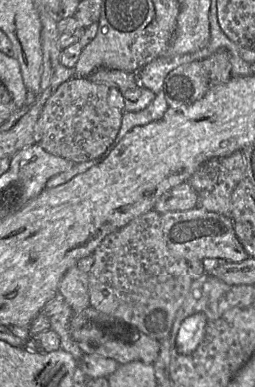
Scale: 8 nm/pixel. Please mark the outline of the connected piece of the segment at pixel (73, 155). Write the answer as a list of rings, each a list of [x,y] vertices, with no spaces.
[[[73,77],[62,83],[45,102],[35,125],[35,143],[48,153],[63,157],[73,163],[87,162],[101,157],[112,150],[111,144],[121,127],[123,111],[113,108],[108,103],[110,87],[91,82],[86,77]]]

